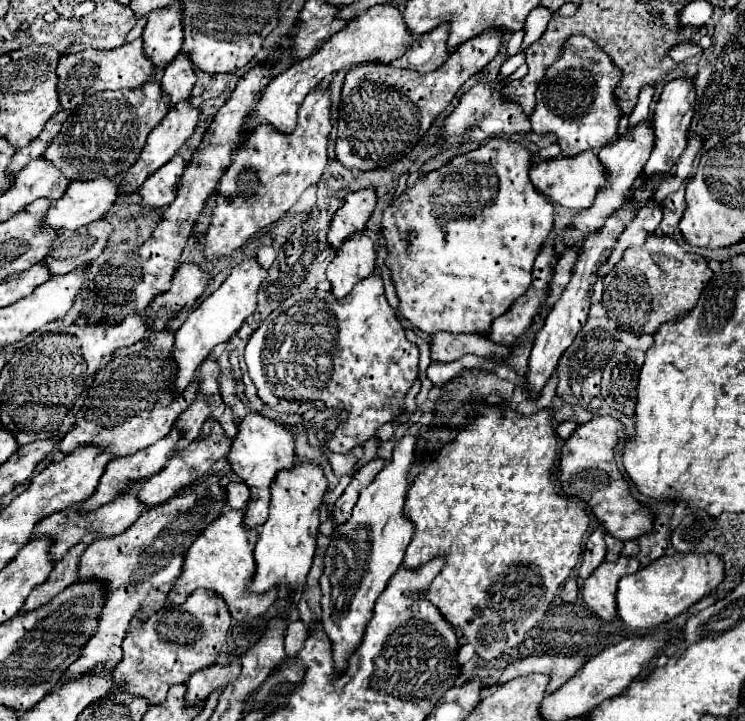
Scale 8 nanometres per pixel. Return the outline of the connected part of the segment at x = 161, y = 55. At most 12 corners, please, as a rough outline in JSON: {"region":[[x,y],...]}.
{"region":[[181,5],[151,13],[143,51],[153,79],[183,45]]}

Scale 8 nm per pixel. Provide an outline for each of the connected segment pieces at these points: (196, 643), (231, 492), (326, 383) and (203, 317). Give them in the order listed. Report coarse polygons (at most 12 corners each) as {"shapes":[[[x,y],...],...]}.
{"shapes":[[[199,589],[133,621],[113,679],[161,705],[217,663],[233,619]],[[229,483],[227,507],[245,509],[249,487]],[[383,281],[285,299],[245,349],[279,413],[347,411],[349,453],[417,379]],[[245,259],[175,333],[173,393],[257,307],[267,269]]]}

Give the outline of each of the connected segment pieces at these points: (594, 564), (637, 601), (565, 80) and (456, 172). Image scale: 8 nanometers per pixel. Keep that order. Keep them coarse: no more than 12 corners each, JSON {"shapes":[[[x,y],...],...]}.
{"shapes":[[[605,529],[591,533],[579,577],[587,579],[605,561]],[[675,553],[619,581],[619,619],[651,629],[723,581],[715,553]],[[573,35],[531,115],[561,155],[617,139],[621,69]],[[521,143],[385,207],[399,315],[483,333],[553,229]]]}

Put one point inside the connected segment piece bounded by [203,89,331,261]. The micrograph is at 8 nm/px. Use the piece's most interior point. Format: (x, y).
(268, 173)

